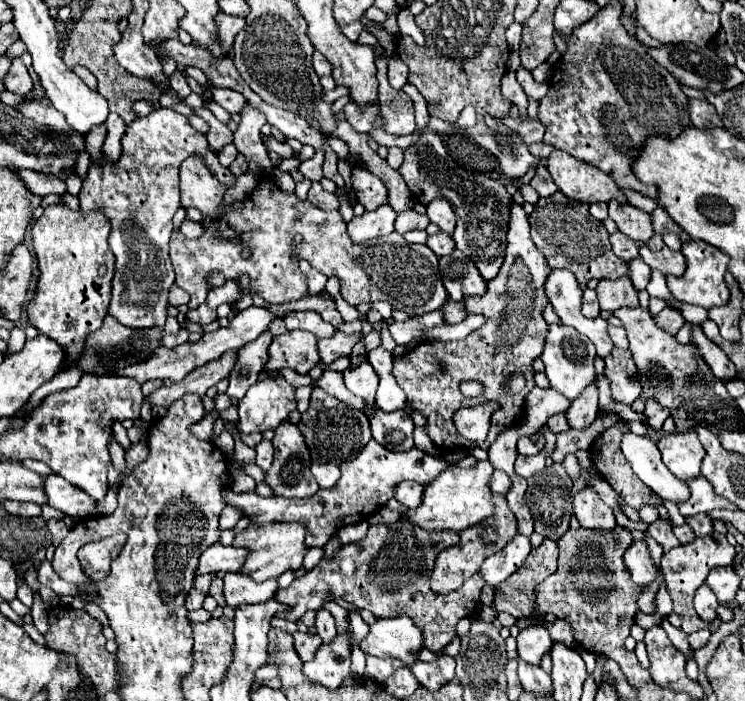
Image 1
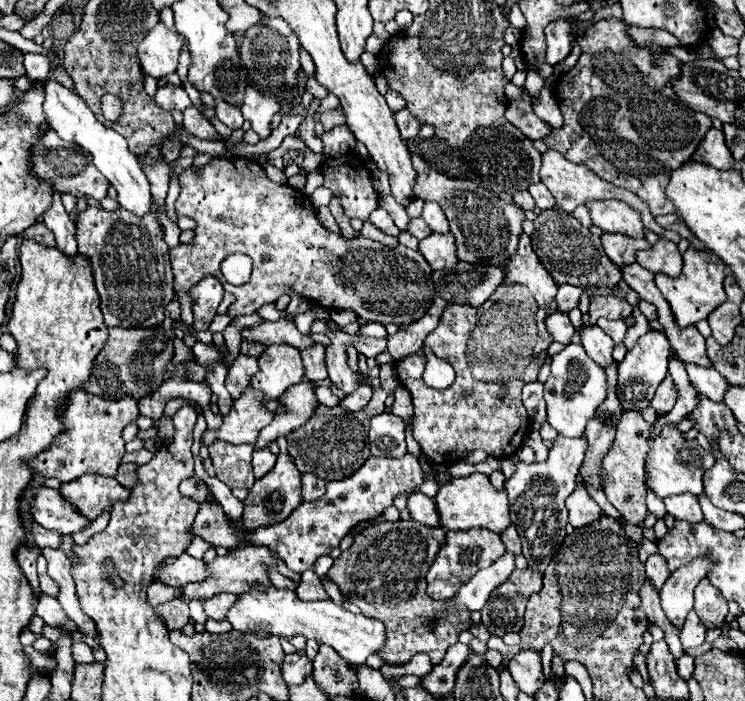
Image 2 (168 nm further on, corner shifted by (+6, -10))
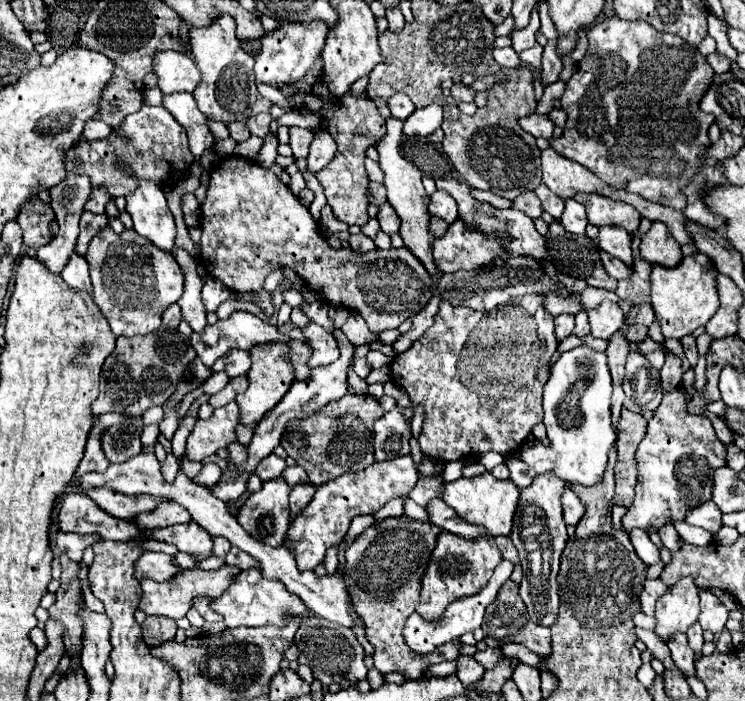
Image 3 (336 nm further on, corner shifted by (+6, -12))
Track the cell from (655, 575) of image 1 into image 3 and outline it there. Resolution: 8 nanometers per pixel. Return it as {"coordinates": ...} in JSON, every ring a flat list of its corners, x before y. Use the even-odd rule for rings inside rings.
{"coordinates":[[686,634,674,636,674,640,668,642,668,648,670,648,672,660,680,668,680,672,684,676,696,676,696,670,694,670,694,652,692,652,692,648,686,642]]}

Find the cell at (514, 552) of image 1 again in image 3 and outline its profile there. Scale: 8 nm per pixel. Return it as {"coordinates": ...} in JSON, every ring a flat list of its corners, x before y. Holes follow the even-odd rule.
{"coordinates":[[502,560,502,562,496,566,496,570,494,570,494,574,492,574,492,578,490,578,490,582,488,582,488,586,484,586,476,596,470,596,470,598,466,598,466,600,456,600,456,602,452,602,452,604,448,606,448,612,444,612,444,616,442,616,440,620,436,620,436,624,428,624,426,620,420,620,420,616,416,616,416,612,410,614,408,620,406,620,406,624,404,624,404,640,406,640,406,644,412,648,412,652,416,652,416,654,434,652,438,646,442,646,442,644,446,644,446,642,452,642,454,638,458,638,458,636,462,636,462,634,466,634,466,632,474,632,476,628,480,628,486,606,496,600,498,590,500,590,502,584,510,578,512,570,514,570,514,564,508,562,508,560]]}

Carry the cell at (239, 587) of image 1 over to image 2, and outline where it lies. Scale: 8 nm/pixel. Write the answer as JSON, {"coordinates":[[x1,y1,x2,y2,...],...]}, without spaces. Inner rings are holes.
{"coordinates":[[216,594,210,600,206,600,204,610,214,620,226,620,226,612,238,602,236,594]]}

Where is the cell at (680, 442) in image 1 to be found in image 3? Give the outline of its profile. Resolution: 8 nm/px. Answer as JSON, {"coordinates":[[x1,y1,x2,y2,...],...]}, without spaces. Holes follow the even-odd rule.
{"coordinates":[[674,388,672,392,666,392,662,398,662,404,658,410,654,410,654,416,648,422,646,436,642,438,638,450,636,450,636,464,638,464,638,484,636,484,636,496,632,506,628,508,626,516,622,518,622,530,632,532,634,528,654,528,656,532,666,524,676,524,686,518,686,512,708,502,712,498,712,482,714,482,714,470,726,464,726,446,716,438,712,422,704,414,690,414,686,400,682,396,680,388]]}

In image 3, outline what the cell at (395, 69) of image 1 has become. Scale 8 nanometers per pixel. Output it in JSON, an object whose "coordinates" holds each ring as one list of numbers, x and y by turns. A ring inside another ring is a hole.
{"coordinates":[[394,94,394,96,390,96,388,108,390,108,392,116,398,118,398,120,402,120,402,122,416,110,416,106,414,106,414,104,410,102,410,98,404,96,404,94]]}

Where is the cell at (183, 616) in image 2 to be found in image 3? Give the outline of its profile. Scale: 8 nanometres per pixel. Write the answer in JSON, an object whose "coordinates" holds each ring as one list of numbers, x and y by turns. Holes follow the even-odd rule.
{"coordinates":[[148,616,142,624,142,640,150,648,172,640,174,634,176,634,176,622,168,620,166,616]]}

